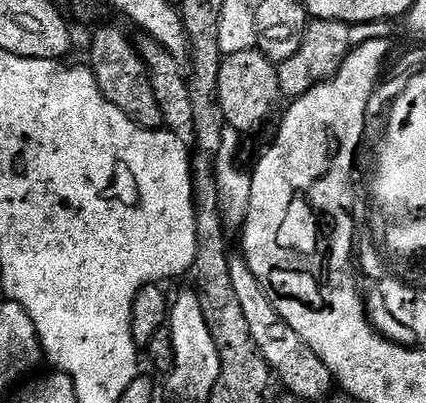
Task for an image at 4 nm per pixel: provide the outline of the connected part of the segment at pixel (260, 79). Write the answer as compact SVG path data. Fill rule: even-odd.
M257 48L223 56L218 74L218 101L229 127L235 128L240 134L256 131L269 118L277 100L280 100L280 93L275 61Z

